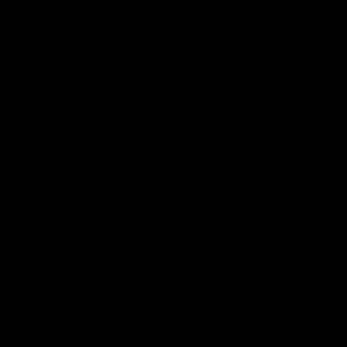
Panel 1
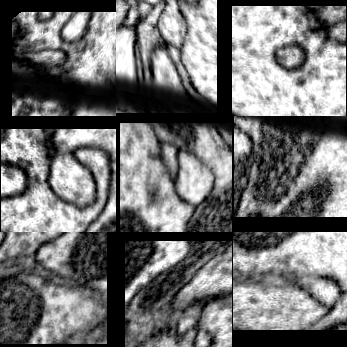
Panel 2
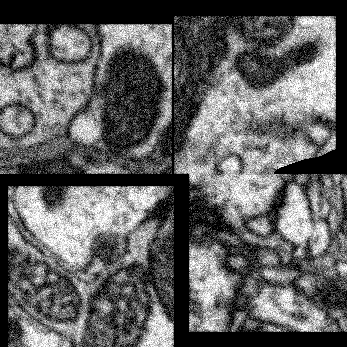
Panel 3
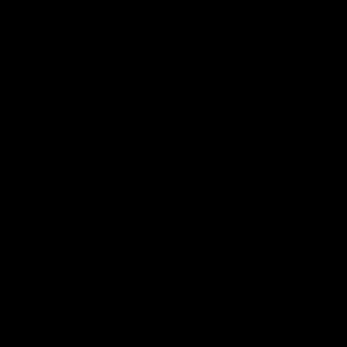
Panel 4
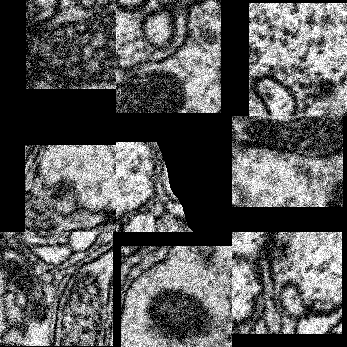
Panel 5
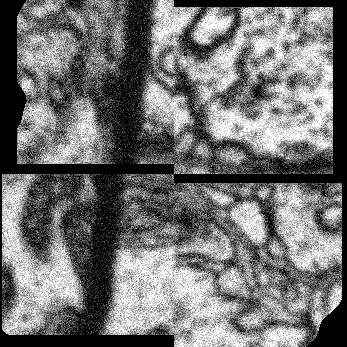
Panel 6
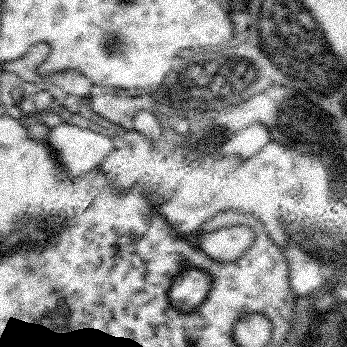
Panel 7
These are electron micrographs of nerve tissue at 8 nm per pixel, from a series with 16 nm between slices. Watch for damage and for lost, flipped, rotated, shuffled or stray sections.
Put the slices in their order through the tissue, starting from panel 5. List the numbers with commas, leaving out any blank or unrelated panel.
5, 3, 7, 6, 2

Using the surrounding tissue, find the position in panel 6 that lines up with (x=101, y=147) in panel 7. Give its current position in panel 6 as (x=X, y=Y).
(x=236, y=214)

